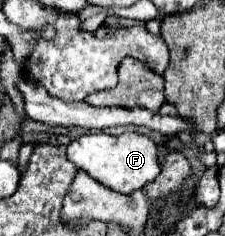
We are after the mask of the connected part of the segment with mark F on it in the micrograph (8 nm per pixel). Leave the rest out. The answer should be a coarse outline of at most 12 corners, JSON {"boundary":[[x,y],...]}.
{"boundary":[[139,133],[81,135],[75,167],[125,195],[161,173],[157,143]]}

